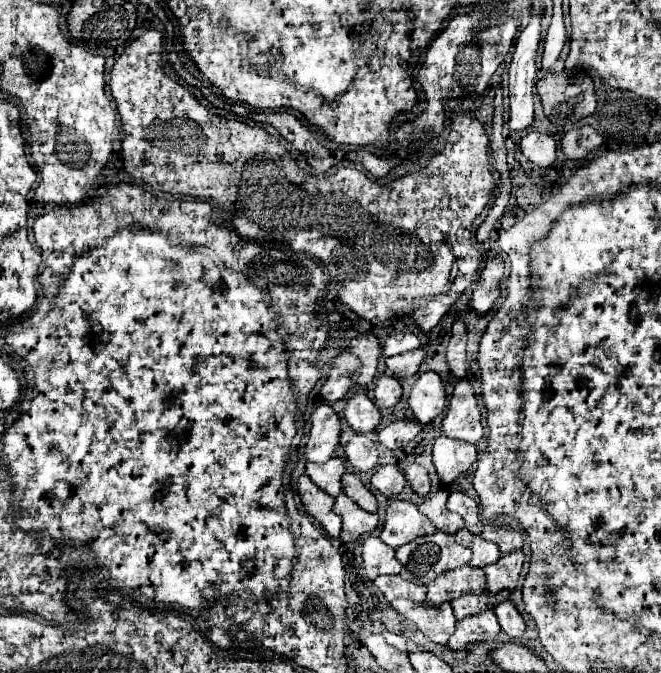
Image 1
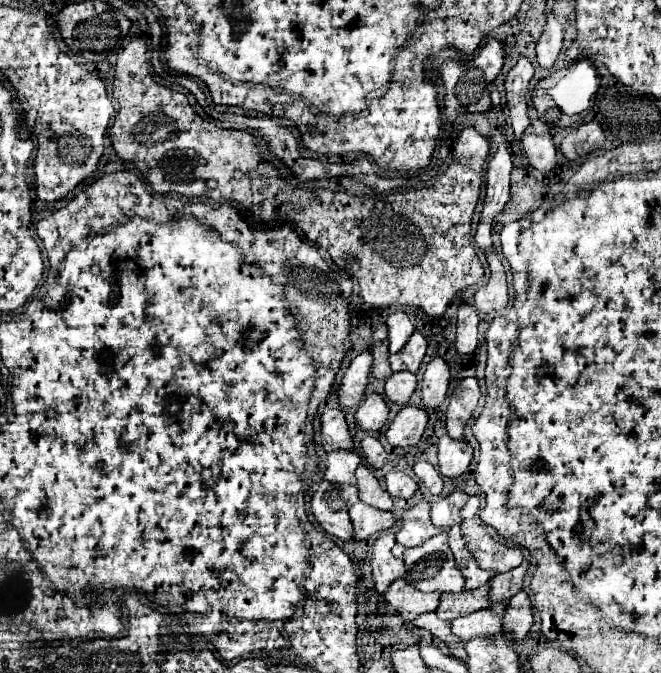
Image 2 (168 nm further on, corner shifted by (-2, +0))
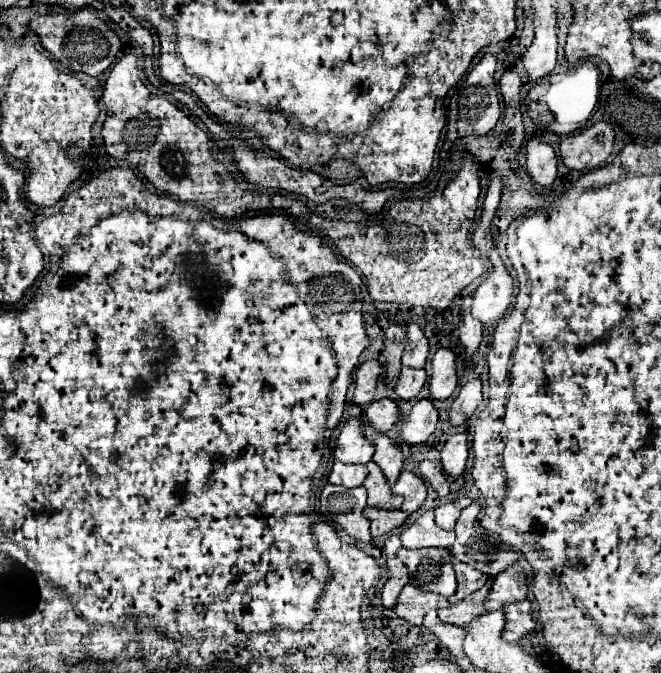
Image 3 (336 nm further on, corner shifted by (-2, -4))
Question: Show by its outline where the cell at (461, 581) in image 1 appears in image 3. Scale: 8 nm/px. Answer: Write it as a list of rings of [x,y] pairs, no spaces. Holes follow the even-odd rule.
[[[489,580],[483,588],[479,588],[475,594],[471,594],[467,600],[461,600],[461,602],[455,602],[455,604],[451,604],[451,606],[447,606],[447,608],[441,608],[441,610],[439,610],[439,618],[441,618],[443,622],[455,624],[455,626],[465,626],[465,624],[469,624],[471,618],[481,616],[481,614],[485,612],[483,600],[487,598],[487,594],[489,594],[489,590],[491,590],[491,584],[493,584],[493,582]]]

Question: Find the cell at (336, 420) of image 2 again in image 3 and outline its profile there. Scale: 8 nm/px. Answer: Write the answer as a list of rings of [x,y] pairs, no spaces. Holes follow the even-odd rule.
[[[350,417],[341,426],[341,432],[333,450],[335,458],[347,464],[367,464],[373,458],[373,448],[363,436],[358,418]]]

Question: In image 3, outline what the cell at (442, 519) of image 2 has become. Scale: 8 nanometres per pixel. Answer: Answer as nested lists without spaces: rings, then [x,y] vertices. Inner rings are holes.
[[[453,502],[443,504],[443,506],[437,506],[435,508],[437,526],[441,526],[443,530],[453,530],[455,524],[457,524],[457,520],[459,520],[459,514],[461,514],[461,508],[455,506]]]

